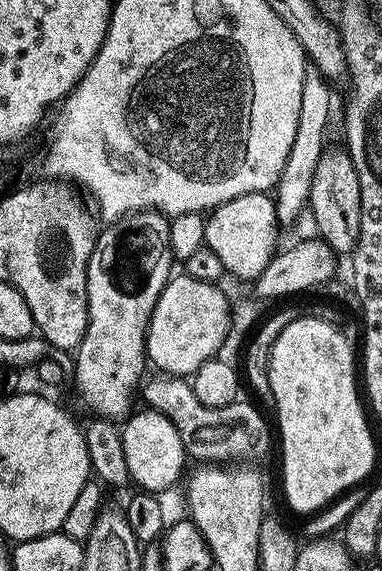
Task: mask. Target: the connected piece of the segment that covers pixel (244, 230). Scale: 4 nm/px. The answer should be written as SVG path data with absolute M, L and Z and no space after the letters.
M260 192L237 196L215 207L206 219L205 244L217 252L224 269L239 280L254 280L277 253L277 223L275 198L270 193Z

